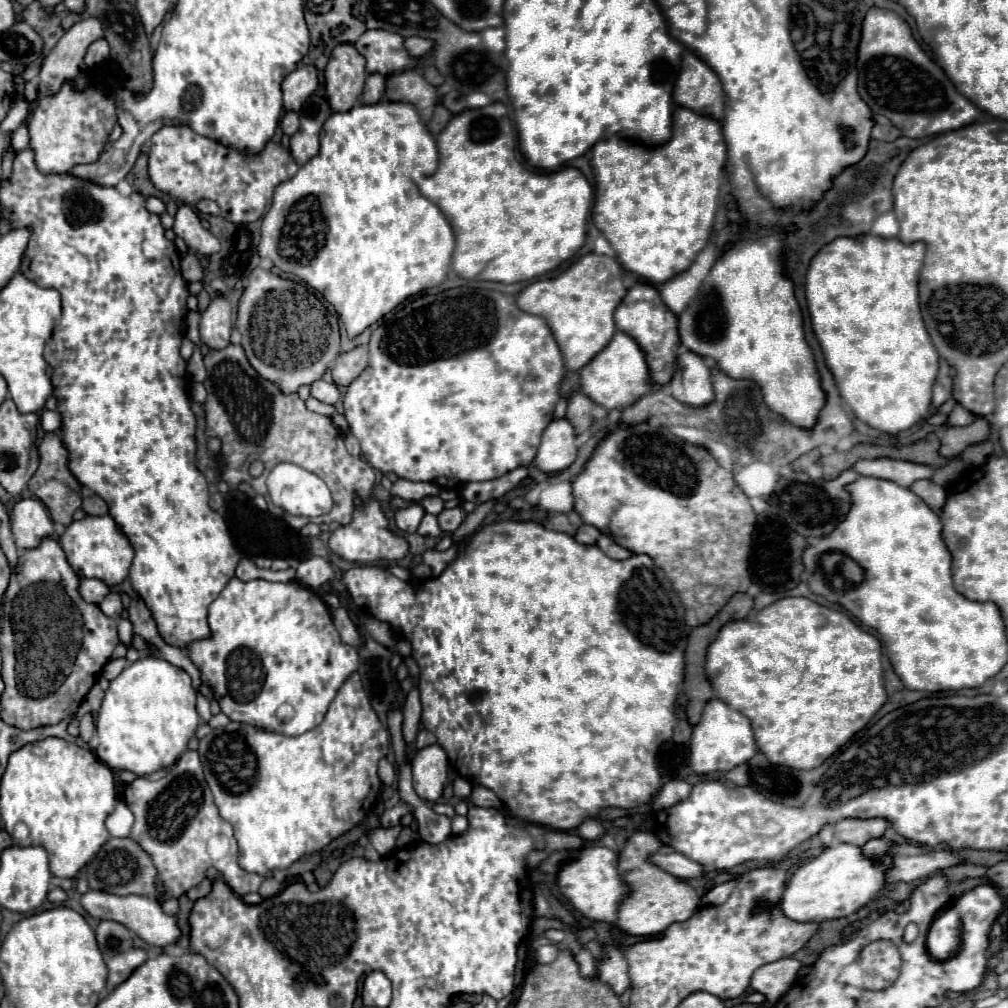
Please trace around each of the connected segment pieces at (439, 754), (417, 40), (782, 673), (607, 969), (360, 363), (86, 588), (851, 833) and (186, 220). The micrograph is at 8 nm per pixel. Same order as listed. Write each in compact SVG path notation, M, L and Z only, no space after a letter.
M439 744L419 750L413 758L413 788L421 800L435 802L447 780L447 754Z
M413 36L405 40L405 48L409 50L409 54L413 56L423 56L427 52L431 52L435 46L435 42L431 38L421 38L421 36Z
M805 597L781 598L781 600L773 602L771 606L749 614L749 618L745 618L745 620L733 620L733 622L725 624L719 630L715 642L709 644L709 648L707 648L705 672L709 676L709 682L711 682L713 690L715 690L715 696L719 700L723 700L725 704L729 704L733 710L739 710L741 714L745 714L753 722L753 732L755 732L757 746L769 758L769 762L779 764L779 766L793 766L795 770L811 770L811 768L821 766L853 734L857 734L861 728L865 728L869 724L869 720L877 714L877 710L887 700L887 694L885 694L885 688L883 688L883 668L881 668L881 644L879 644L879 640L873 634L859 628L847 614L831 610L827 606L821 606L821 604Z
M609 946L603 952L605 952L605 958L599 962L599 980L605 982L617 996L621 996L631 984L625 956L615 946Z
M357 346L351 352L339 354L333 368L333 382L337 386L349 386L367 368L367 346Z
M81 578L79 580L79 594L83 596L85 602L99 604L109 594L109 588L105 582L101 582L97 578Z
M845 818L835 824L835 838L839 842L857 844L863 846L865 842L873 838L881 838L887 830L885 818L871 818L871 820L857 820L857 818Z
M187 204L179 206L173 230L175 230L175 234L179 238L185 240L185 244L191 250L195 250L195 252L199 252L203 256L211 256L211 254L219 252L219 248L221 248L221 244L217 242L217 238L209 230L205 230L201 226L197 214Z

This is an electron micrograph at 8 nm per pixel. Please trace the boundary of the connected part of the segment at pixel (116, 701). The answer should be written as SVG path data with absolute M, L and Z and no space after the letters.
M143 656L129 664L105 692L97 716L97 758L113 770L129 770L145 776L167 768L187 748L199 726L191 676L171 662Z

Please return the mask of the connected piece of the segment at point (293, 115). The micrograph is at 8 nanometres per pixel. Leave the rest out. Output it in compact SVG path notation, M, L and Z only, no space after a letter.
M285 112L283 120L281 120L281 130L287 136L293 136L299 130L299 114L297 112Z

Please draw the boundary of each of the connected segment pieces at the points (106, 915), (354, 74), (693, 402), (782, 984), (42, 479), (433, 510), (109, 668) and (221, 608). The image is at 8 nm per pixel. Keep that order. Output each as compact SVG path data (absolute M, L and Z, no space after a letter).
M89 890L87 894L81 896L81 906L85 908L87 914L91 914L93 918L99 920L115 920L121 922L123 926L127 926L131 932L135 932L141 940L145 940L147 944L153 946L169 946L175 944L181 938L181 930L177 926L177 918L169 916L161 910L159 902L147 896L113 896L113 894L105 894L105 892L97 892L97 890Z
M339 44L325 68L325 88L327 88L327 98L329 98L329 106L333 112L349 112L353 106L359 104L361 92L363 92L363 84L365 84L365 58L361 58L361 54L357 54L355 46L351 44Z
M683 352L677 358L677 372L681 380L673 380L669 384L669 392L681 404L703 408L715 400L711 368L707 360L703 360L693 352Z
M781 958L777 962L765 964L755 970L751 978L751 988L765 994L765 998L772 1005L793 986L795 976L801 968L801 962L795 958Z
M47 432L43 442L39 444L39 454L41 454L41 464L35 472L35 476L29 480L29 492L49 508L53 522L69 526L73 522L73 512L77 508L81 508L83 496L81 496L81 484L77 482L77 478L73 476L73 472L67 466L69 452L61 440L61 434L59 432Z
M439 496L423 498L423 500L421 500L421 506L423 506L429 514L439 514L439 512L445 508L445 504L443 504L443 500L441 500Z
M117 658L117 660L111 660L107 666L105 666L105 672L103 672L103 676L107 678L107 680L113 680L123 668L127 666L127 660L125 658Z
M233 578L209 604L209 626L211 638L193 642L193 646L187 648L189 658L201 670L203 682L215 690L223 714L233 722L267 732L299 736L319 726L341 684L359 668L359 654L353 646L341 642L327 604L299 582L241 582L239 578Z

